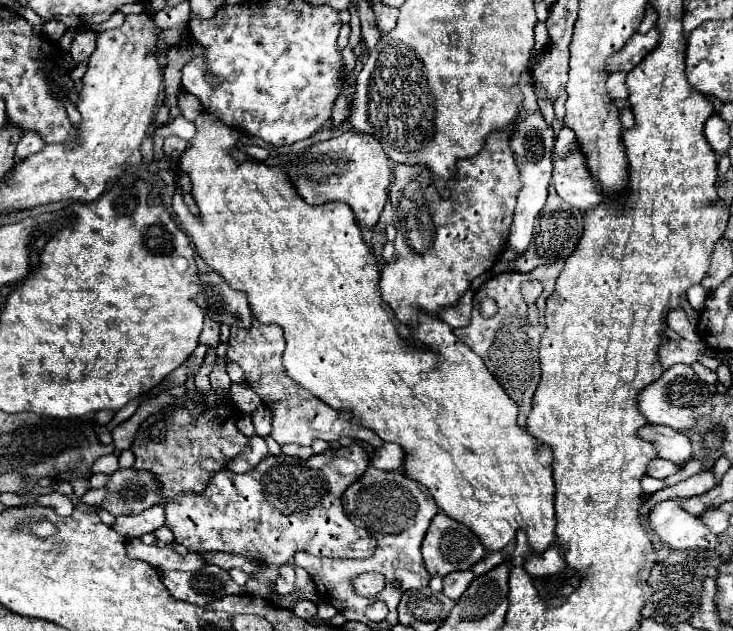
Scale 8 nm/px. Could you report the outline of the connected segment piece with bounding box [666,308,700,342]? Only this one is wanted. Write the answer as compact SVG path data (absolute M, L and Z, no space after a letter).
M674 308L670 310L670 314L666 314L666 324L676 332L680 334L684 340L690 340L690 342L698 342L700 340L700 334L696 330L694 324L690 324L686 312L682 308Z

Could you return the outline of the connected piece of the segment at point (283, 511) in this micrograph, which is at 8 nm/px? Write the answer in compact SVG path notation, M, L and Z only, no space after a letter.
M356 442L346 448L312 454L308 460L300 460L286 454L268 454L250 472L234 474L230 470L220 470L218 474L214 474L214 478L210 478L206 490L200 494L176 494L170 502L166 502L166 526L174 534L174 540L186 546L190 552L212 550L240 554L254 558L256 562L274 566L288 564L288 560L296 552L308 552L312 556L330 558L368 558L376 546L374 536L370 536L368 530L356 528L342 508L344 490L366 472L368 462L370 456L366 448Z

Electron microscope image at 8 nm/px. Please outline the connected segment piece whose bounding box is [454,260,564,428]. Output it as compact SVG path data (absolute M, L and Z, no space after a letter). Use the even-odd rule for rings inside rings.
M556 260L550 266L538 266L536 270L522 274L522 272L510 272L510 274L496 274L492 276L488 282L482 284L482 288L476 292L474 296L474 312L472 312L472 322L464 328L456 328L454 336L464 342L466 346L470 346L478 356L482 356L486 368L492 372L492 376L500 382L500 386L510 394L510 398L518 404L520 412L518 412L518 426L526 426L526 418L532 410L532 396L536 392L536 386L540 382L540 362L538 362L538 344L540 344L540 336L546 328L544 324L544 310L546 310L546 298L554 292L554 282L560 274L560 270L564 268L564 260ZM538 278L544 284L544 292L542 296L536 300L538 306L538 314L540 314L540 322L538 324L530 324L528 322L528 306L522 300L520 294L520 284L524 280L532 280ZM482 296L494 298L498 302L498 312L492 318L482 318L478 314L478 300Z

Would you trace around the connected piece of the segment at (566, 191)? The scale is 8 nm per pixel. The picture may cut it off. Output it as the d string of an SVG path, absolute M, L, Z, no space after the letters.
M572 142L568 158L554 162L552 184L562 200L582 212L600 204L604 198L600 184L586 166L586 158L578 148L578 142Z

